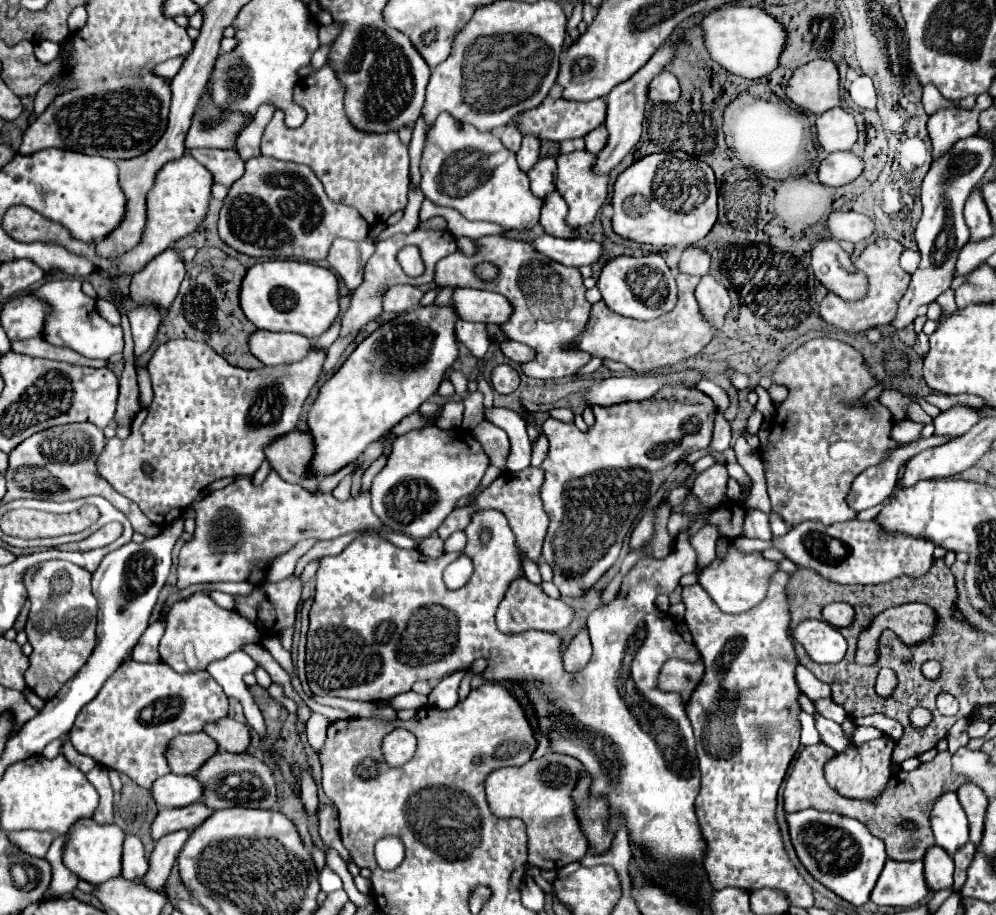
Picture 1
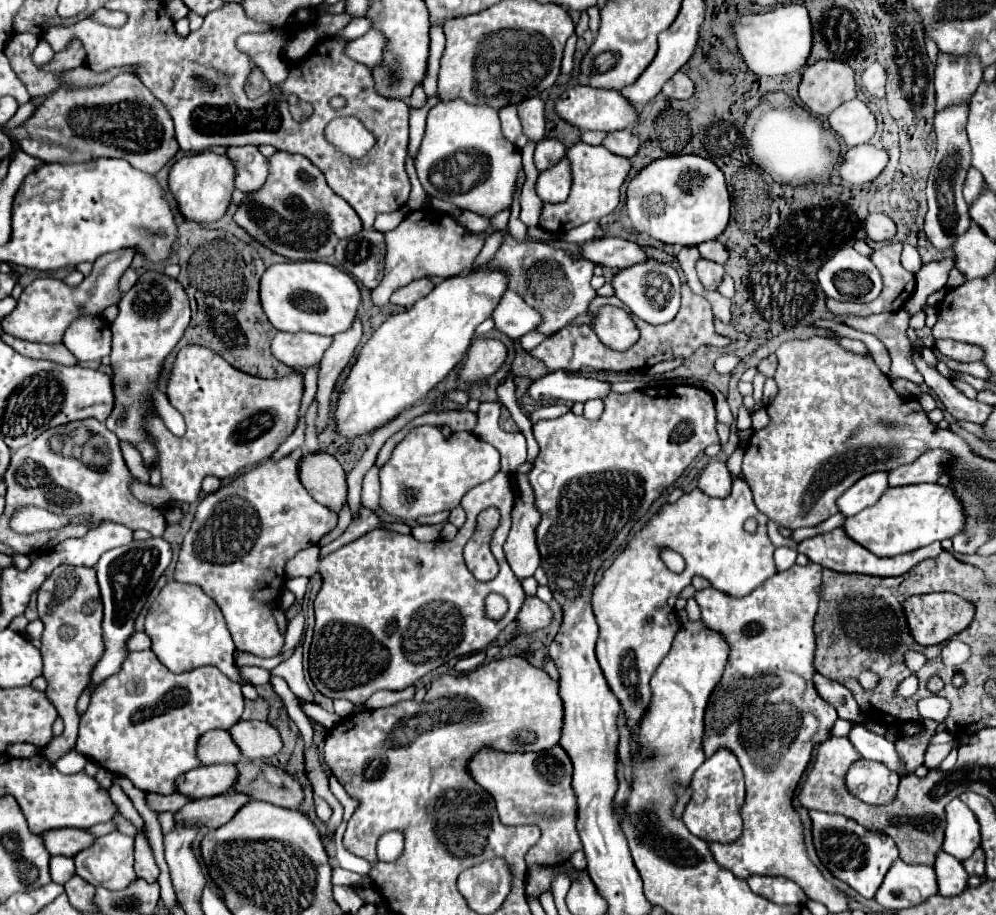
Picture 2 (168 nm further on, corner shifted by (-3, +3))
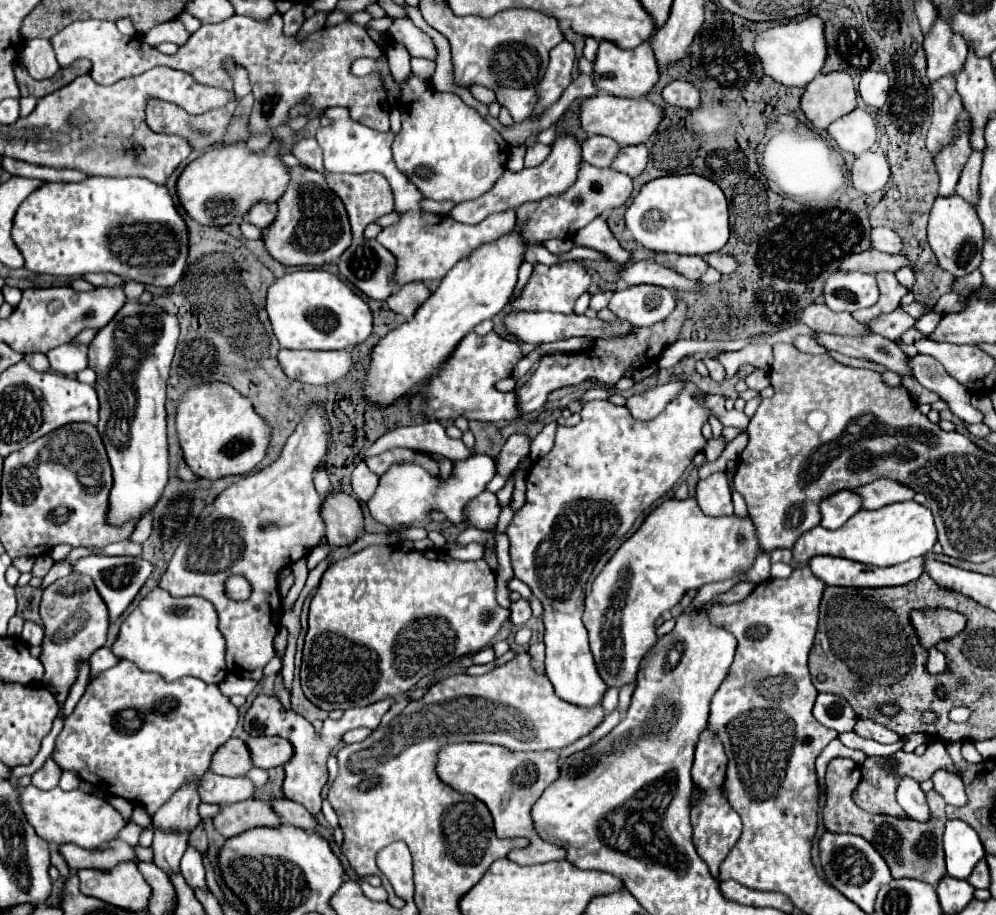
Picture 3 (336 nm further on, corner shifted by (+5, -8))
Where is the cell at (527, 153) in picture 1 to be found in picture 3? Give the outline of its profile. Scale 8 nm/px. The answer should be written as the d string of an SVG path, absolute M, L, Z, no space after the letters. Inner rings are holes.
M501 87L501 91L497 93L497 101L503 107L509 109L515 123L525 121L527 117L531 117L531 113L537 107L534 87L523 87L523 89L505 89L505 87Z

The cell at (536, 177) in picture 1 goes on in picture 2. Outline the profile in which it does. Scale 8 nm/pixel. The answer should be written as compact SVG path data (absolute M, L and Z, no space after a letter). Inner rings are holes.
M543 138L543 142L535 148L535 166L537 170L547 170L555 162L559 162L565 154L565 146L555 138Z

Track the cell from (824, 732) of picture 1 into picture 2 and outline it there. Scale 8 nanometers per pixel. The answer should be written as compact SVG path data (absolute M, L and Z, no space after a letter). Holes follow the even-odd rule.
M857 724L857 726L849 732L849 740L851 740L851 744L861 752L863 758L883 762L891 772L899 774L899 778L909 776L909 770L903 766L897 750L895 750L895 744L889 742L887 738L883 738L883 736L879 736L879 734L873 734L873 732L869 732L867 728L863 728L861 724Z

